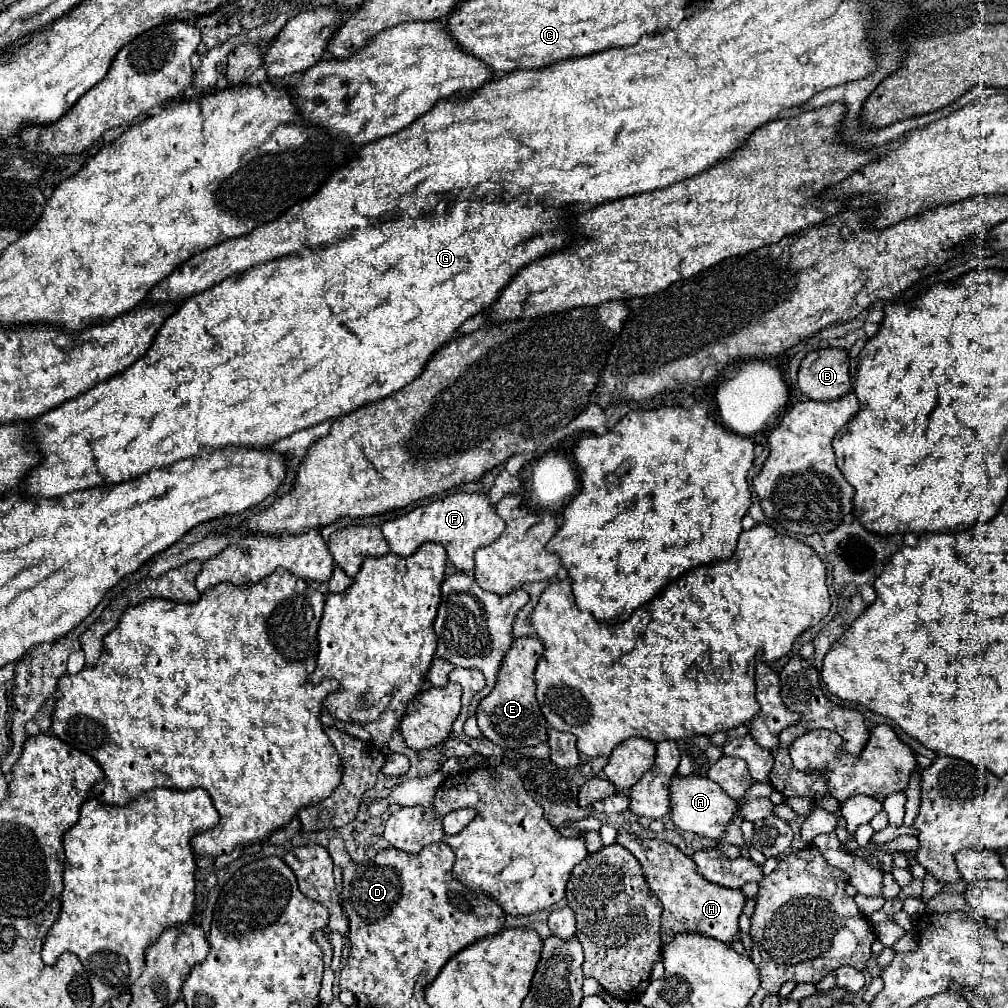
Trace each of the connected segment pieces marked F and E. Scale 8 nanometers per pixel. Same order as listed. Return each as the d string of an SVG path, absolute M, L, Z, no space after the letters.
M456 492L442 500L416 506L414 510L388 520L382 524L382 534L386 536L390 550L398 556L410 556L424 542L438 542L444 546L450 562L462 572L474 572L474 552L490 542L494 542L506 530L504 520L496 514L486 494L466 494Z
M516 638L512 648L504 654L494 690L478 704L476 720L482 734L500 748L538 746L548 740L548 724L536 702L536 684L532 680L538 658L542 656L542 642L538 638Z

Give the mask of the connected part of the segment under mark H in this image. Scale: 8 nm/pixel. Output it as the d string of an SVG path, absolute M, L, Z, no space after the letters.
M618 830L616 842L638 858L646 874L646 880L650 884L650 890L660 898L664 906L664 912L662 912L664 944L672 940L672 936L684 930L708 934L710 938L732 944L732 938L738 934L738 916L742 914L746 904L746 896L742 894L742 890L726 890L724 886L716 886L704 880L698 874L696 864L684 852L680 852L676 846L664 840L642 840L628 832Z

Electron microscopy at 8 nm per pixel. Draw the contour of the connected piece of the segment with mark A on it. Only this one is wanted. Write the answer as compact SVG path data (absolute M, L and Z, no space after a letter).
M674 774L668 790L670 790L670 814L676 828L698 834L698 836L706 836L712 840L722 838L728 822L732 820L736 812L736 800L732 800L730 796L724 796L724 790L720 790L716 782L704 776Z

